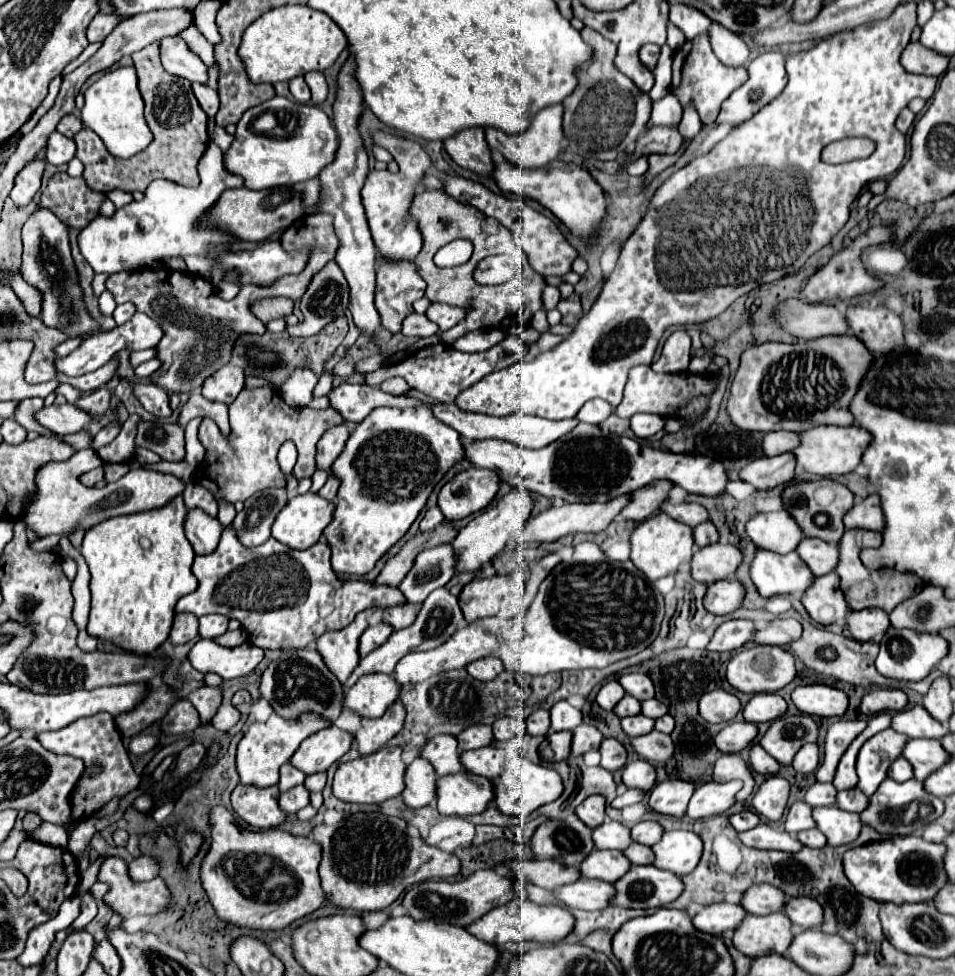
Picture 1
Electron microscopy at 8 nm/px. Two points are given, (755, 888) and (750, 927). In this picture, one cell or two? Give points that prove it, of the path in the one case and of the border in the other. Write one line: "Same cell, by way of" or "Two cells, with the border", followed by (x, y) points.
Two cells, with the border (747, 913), (753, 913), (754, 915), (760, 916), (783, 910)

